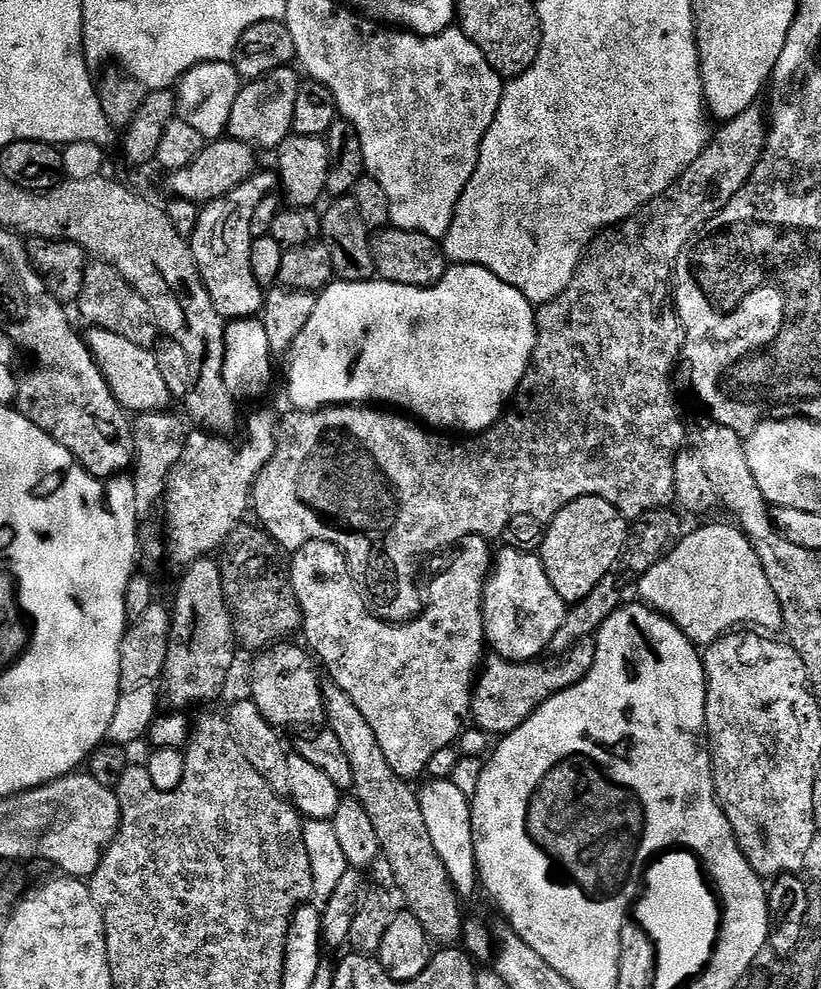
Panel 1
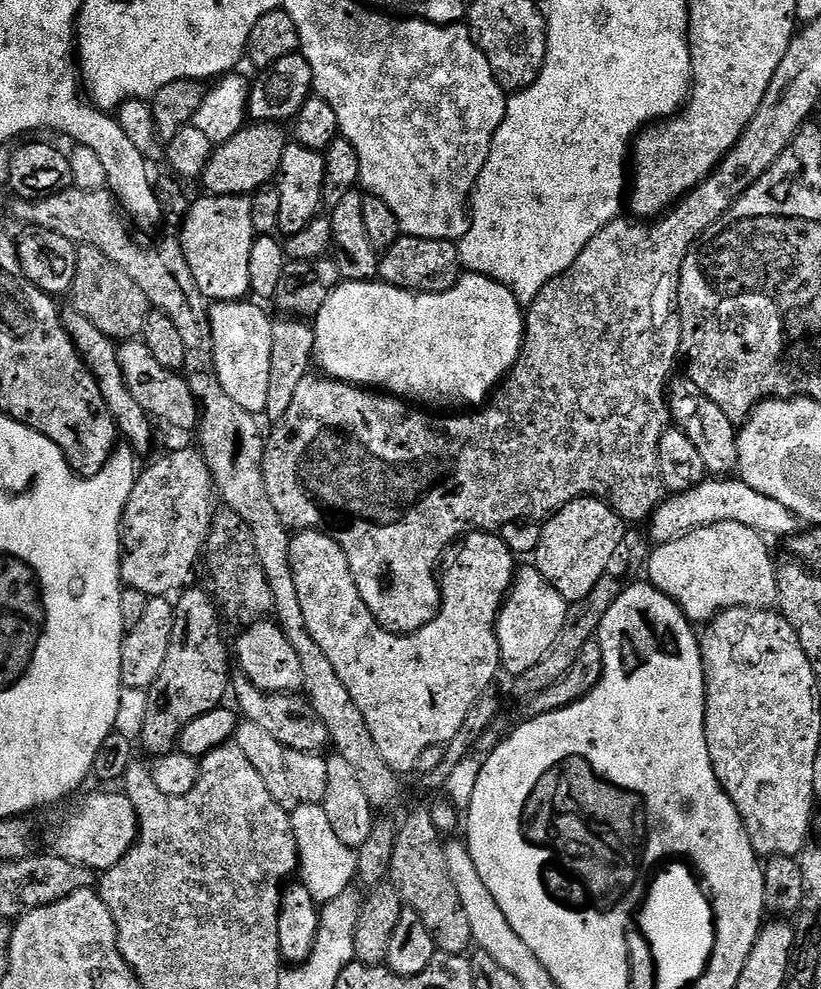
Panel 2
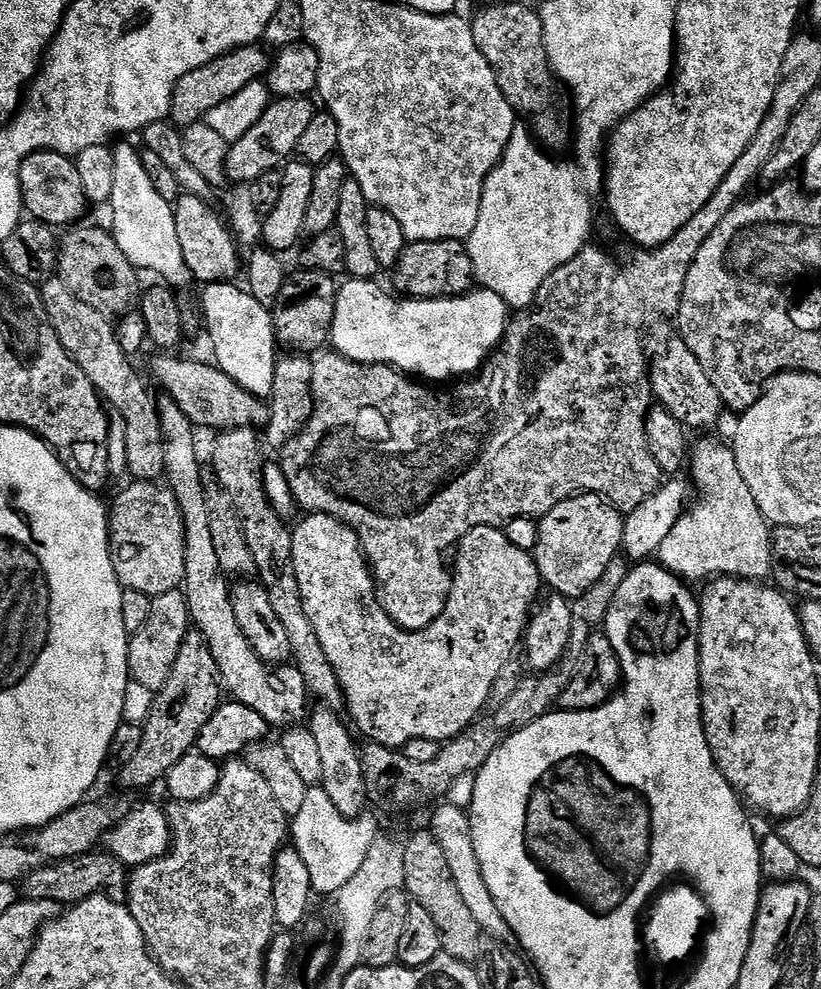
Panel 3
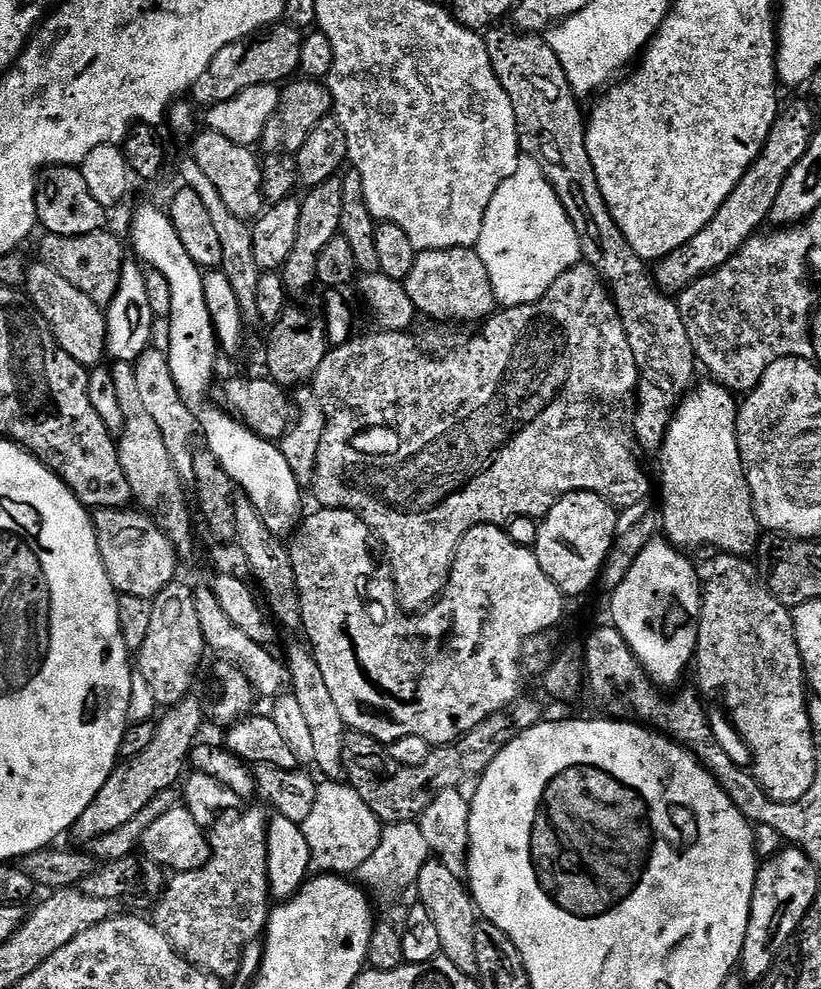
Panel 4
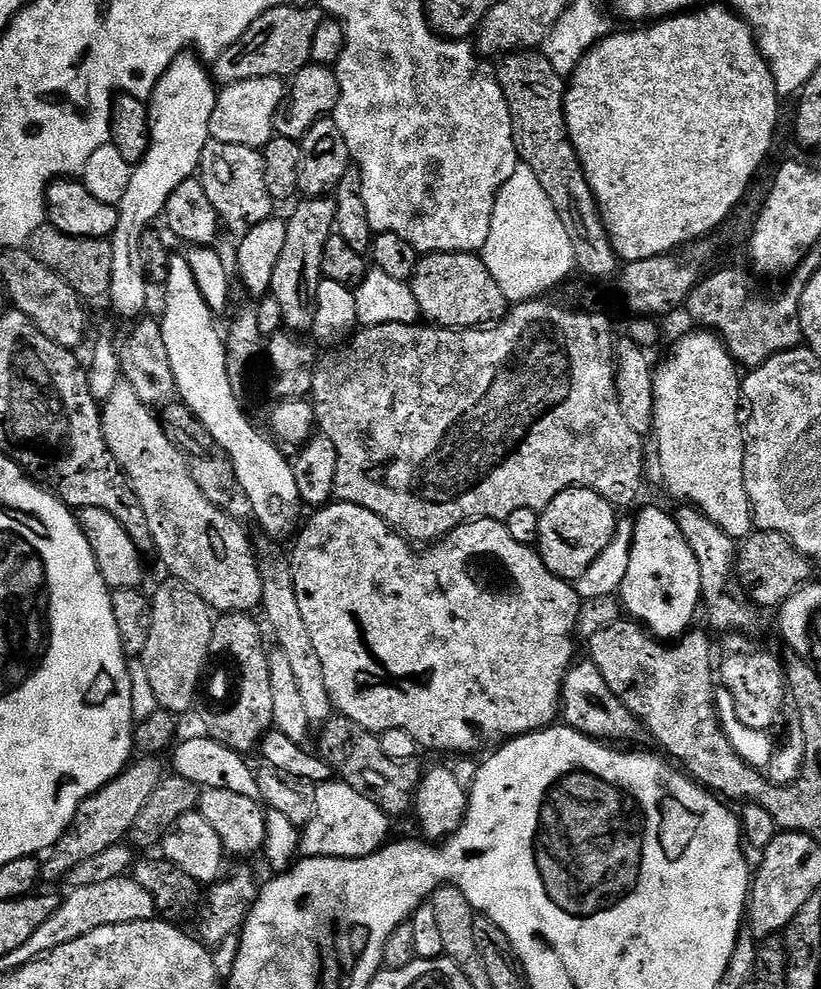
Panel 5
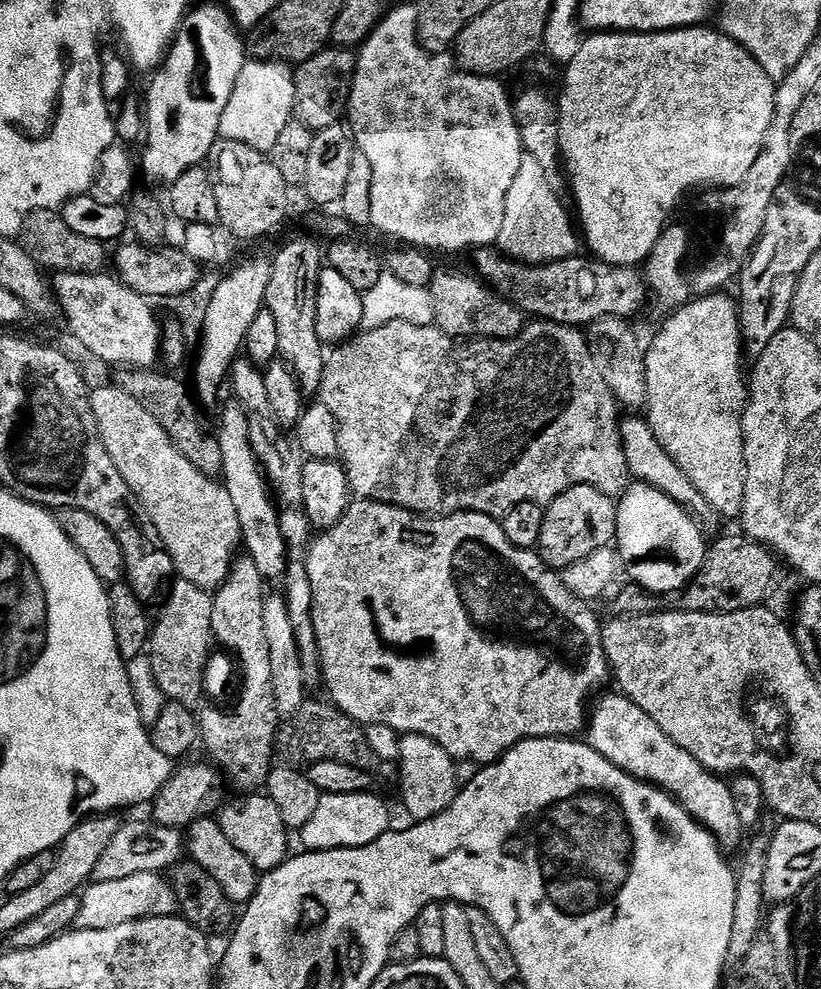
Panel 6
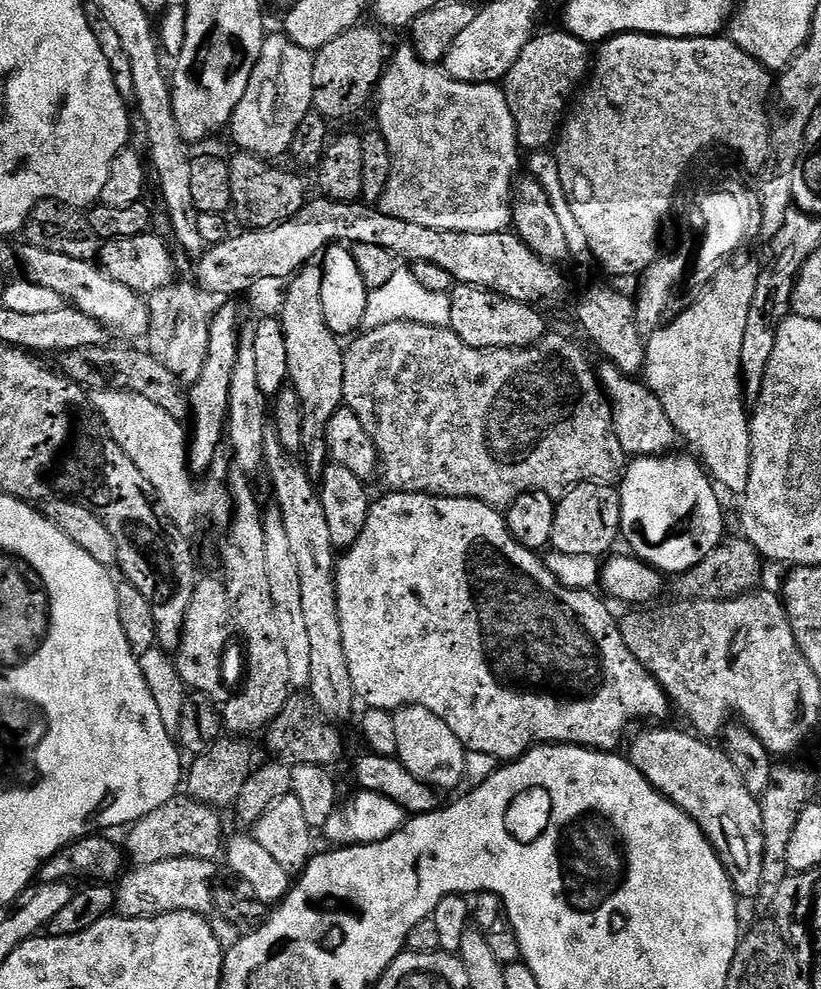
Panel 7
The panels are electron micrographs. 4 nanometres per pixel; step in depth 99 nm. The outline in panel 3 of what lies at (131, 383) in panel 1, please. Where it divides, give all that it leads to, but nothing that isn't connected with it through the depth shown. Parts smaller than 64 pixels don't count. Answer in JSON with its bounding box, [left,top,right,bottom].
[156,358,271,432]

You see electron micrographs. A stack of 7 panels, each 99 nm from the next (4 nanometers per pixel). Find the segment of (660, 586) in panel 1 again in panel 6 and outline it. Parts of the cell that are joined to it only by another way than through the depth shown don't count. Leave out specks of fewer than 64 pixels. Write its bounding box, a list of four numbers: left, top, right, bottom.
[646,294,744,517]

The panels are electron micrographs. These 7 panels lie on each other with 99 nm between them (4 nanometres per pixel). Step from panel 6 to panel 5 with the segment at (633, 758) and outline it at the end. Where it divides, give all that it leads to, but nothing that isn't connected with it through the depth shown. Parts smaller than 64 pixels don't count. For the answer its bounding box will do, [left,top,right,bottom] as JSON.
[560,658,646,742]

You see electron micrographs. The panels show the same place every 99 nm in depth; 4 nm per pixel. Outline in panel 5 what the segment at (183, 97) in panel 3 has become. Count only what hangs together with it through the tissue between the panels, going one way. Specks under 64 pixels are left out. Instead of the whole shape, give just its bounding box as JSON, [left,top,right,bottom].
[210,2,322,86]

